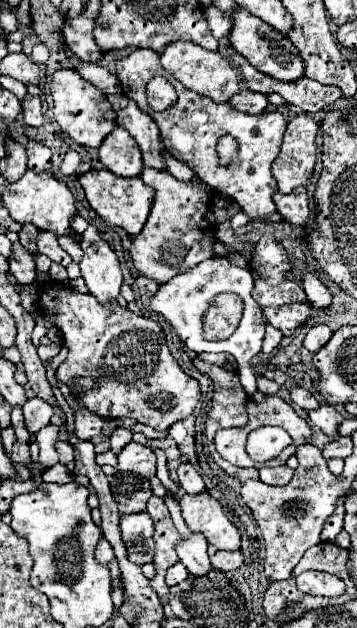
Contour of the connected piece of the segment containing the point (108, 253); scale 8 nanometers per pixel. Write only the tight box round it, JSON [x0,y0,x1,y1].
[79,226,123,304]

